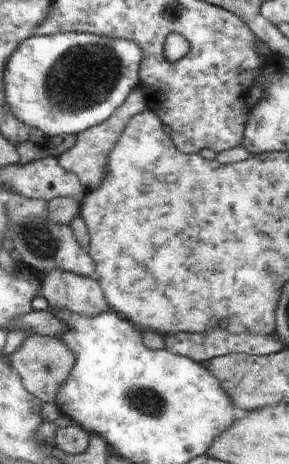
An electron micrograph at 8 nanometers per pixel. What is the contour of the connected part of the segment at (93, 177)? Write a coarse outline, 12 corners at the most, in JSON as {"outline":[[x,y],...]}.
{"outline":[[135,86],[100,125],[78,132],[58,156],[86,193],[109,174],[109,157],[128,125],[148,106]]}

